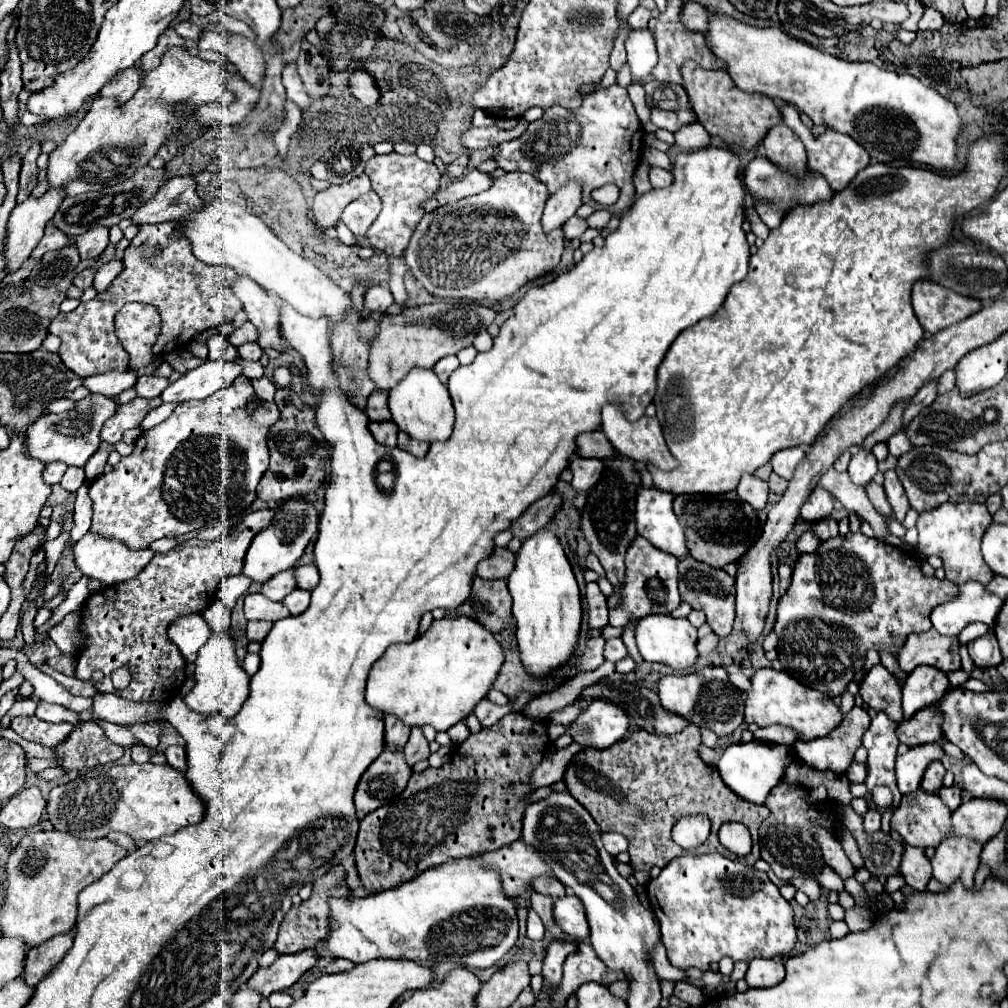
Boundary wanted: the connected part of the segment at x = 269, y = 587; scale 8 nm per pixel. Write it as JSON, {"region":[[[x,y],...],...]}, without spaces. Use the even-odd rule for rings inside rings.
{"region":[[[284,571],[284,573],[274,575],[266,583],[262,583],[260,593],[272,601],[282,601],[294,589],[296,589],[296,581],[294,581],[292,571]]]}

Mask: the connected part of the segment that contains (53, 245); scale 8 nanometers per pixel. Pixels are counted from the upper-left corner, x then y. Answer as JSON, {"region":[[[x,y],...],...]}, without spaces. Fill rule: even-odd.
{"region":[[[52,223],[46,225],[46,231],[44,231],[44,237],[40,239],[40,243],[36,245],[36,249],[32,251],[32,259],[40,259],[46,251],[52,251],[52,249],[60,249],[64,245],[68,245],[70,239],[60,231],[56,229]]]}

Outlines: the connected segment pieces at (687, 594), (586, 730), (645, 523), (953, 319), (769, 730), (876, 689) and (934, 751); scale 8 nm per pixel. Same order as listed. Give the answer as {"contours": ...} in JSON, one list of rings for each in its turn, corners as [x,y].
{"contours":[[[[692,557],[680,561],[678,571],[680,571],[678,587],[680,587],[682,601],[690,603],[698,611],[704,611],[706,623],[712,627],[712,631],[716,635],[720,635],[720,637],[730,635],[732,625],[734,625],[734,577],[730,577],[722,569],[708,567],[708,565],[704,565]]],[[[602,699],[592,701],[586,711],[578,715],[574,723],[568,725],[572,741],[582,747],[608,749],[620,741],[628,731],[628,717],[614,703],[604,703]]],[[[640,487],[636,497],[636,529],[660,551],[666,551],[676,559],[684,559],[688,555],[686,535],[674,515],[672,503],[672,493]]],[[[920,279],[912,287],[912,307],[920,325],[928,333],[938,333],[980,311],[982,303],[948,291],[928,279]]],[[[770,725],[770,727],[762,727],[754,733],[754,739],[762,741],[762,743],[776,743],[776,745],[794,745],[796,741],[800,741],[800,733],[794,731],[792,727],[784,727],[784,725]]],[[[880,663],[874,665],[860,683],[860,695],[866,705],[876,711],[888,711],[892,719],[902,721],[902,693],[892,673]]],[[[940,743],[916,745],[908,753],[900,755],[896,759],[896,781],[898,781],[900,793],[906,795],[906,793],[916,791],[920,787],[924,767],[928,767],[932,759],[940,759],[940,757],[942,757]]]]}

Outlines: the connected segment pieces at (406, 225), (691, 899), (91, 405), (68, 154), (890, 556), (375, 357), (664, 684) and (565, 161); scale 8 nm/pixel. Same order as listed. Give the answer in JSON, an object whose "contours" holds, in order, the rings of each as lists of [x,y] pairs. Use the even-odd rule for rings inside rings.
{"contours":[[[[374,155],[366,163],[366,175],[372,181],[372,189],[382,199],[382,213],[378,219],[370,225],[366,237],[370,245],[386,255],[404,255],[404,249],[408,247],[408,239],[412,237],[412,231],[422,219],[422,211],[418,209],[418,203],[424,199],[430,199],[438,185],[440,185],[440,171],[434,163],[426,163],[418,159],[416,155]]],[[[718,853],[706,855],[682,855],[672,859],[662,873],[646,885],[646,893],[652,905],[652,911],[660,923],[662,943],[666,945],[668,959],[674,967],[698,967],[708,971],[712,961],[730,957],[732,961],[752,961],[756,957],[776,957],[786,955],[794,949],[796,943],[796,925],[790,903],[780,895],[778,887],[768,879],[766,873],[756,871],[754,867],[736,863]]],[[[88,395],[88,399],[82,399],[76,403],[76,409],[70,413],[48,413],[42,415],[32,427],[26,429],[26,439],[24,439],[24,453],[30,459],[38,459],[42,463],[50,461],[62,461],[66,465],[76,465],[84,467],[88,457],[98,449],[100,443],[100,431],[102,425],[108,417],[112,417],[116,411],[116,403],[104,395]]],[[[178,47],[166,53],[168,55],[162,55],[160,67],[144,75],[142,87],[126,105],[104,97],[92,101],[80,125],[50,153],[46,169],[48,189],[64,189],[68,195],[78,195],[122,183],[140,165],[144,167],[160,149],[162,141],[188,119],[184,109],[174,109],[174,103],[186,101],[190,107],[196,107],[210,101],[232,101],[224,69],[218,63],[204,61]]],[[[862,531],[828,539],[814,553],[804,553],[798,559],[792,573],[792,585],[778,603],[774,633],[778,635],[778,659],[782,669],[802,685],[822,691],[828,697],[838,697],[854,677],[856,665],[864,665],[868,649],[890,649],[890,653],[896,655],[910,633],[932,629],[928,617],[932,607],[944,603],[944,599],[950,599],[956,591],[958,585],[946,579],[938,581],[936,577],[926,577],[920,571],[918,559],[912,559],[908,553],[902,553],[882,539],[870,539]]],[[[440,301],[428,307],[416,307],[416,309],[404,309],[408,313],[400,315],[384,315],[384,319],[378,323],[378,335],[370,345],[370,379],[374,381],[376,389],[390,391],[412,367],[424,367],[432,369],[442,357],[456,355],[464,347],[472,345],[472,337],[484,327],[488,327],[494,321],[494,311],[488,307],[482,307],[478,303],[450,303]]],[[[702,667],[688,675],[664,675],[658,681],[660,705],[696,727],[706,727],[718,737],[732,735],[744,723],[744,695],[728,681],[724,667]]],[[[618,85],[584,95],[582,107],[574,111],[550,107],[538,121],[530,123],[524,135],[500,143],[498,149],[500,153],[494,157],[498,169],[534,175],[548,187],[548,195],[554,195],[568,181],[578,181],[582,187],[582,203],[594,205],[590,193],[606,183],[614,183],[620,187],[620,199],[614,205],[618,215],[630,207],[636,195],[632,175],[640,163],[642,131],[628,91]]]]}

